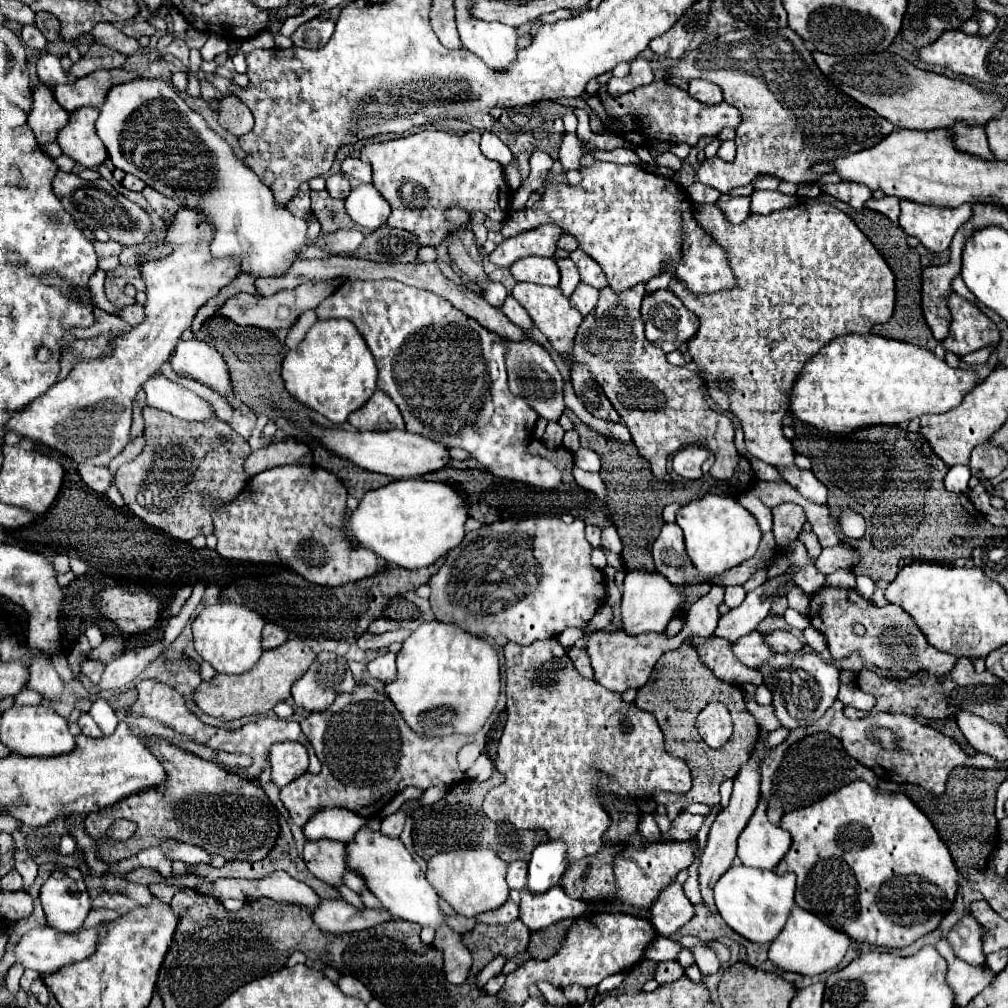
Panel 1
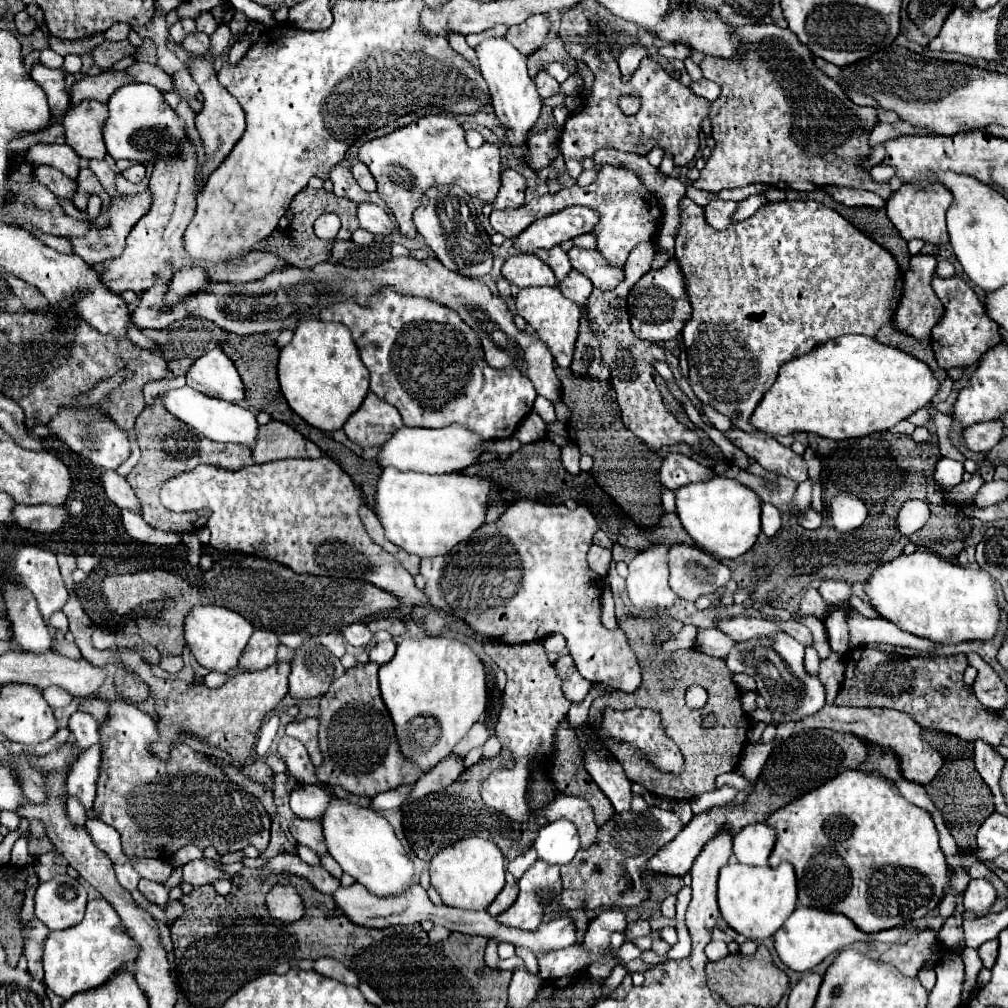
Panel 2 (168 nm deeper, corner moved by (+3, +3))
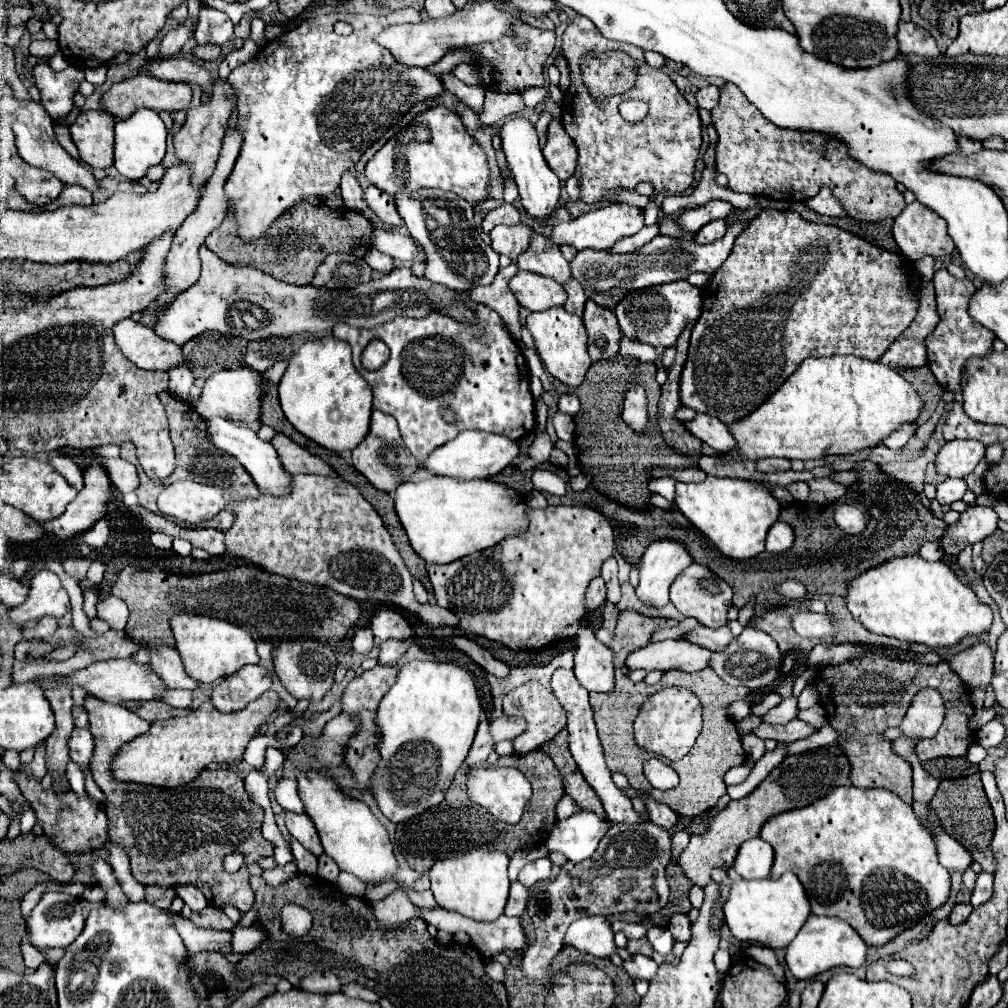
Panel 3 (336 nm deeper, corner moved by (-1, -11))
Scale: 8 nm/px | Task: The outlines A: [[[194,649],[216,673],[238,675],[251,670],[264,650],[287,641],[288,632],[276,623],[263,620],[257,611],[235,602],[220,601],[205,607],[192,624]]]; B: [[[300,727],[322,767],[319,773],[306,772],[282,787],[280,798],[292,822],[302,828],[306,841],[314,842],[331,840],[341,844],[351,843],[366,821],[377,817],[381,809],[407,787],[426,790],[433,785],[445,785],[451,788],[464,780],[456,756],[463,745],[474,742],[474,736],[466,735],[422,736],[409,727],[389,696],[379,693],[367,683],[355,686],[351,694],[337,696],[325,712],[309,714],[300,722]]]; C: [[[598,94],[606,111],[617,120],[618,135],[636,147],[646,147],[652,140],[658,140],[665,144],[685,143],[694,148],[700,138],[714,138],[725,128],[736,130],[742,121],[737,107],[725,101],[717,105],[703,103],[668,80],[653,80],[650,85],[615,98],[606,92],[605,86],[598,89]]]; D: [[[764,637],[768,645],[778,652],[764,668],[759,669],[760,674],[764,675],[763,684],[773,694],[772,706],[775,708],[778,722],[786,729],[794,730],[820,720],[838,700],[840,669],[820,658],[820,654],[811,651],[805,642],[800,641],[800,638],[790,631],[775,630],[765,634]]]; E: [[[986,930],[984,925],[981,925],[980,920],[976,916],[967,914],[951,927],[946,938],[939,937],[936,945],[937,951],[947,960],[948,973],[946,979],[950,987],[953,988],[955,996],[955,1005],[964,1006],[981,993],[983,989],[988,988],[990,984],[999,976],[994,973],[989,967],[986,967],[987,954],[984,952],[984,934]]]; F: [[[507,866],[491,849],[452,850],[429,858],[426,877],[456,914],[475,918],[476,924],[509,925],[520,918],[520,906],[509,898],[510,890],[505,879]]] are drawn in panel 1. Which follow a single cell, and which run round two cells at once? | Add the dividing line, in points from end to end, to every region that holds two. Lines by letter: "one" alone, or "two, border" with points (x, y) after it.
A: two, border (266, 622), (261, 631), (261, 644), (264, 649)
B: two, border (366, 820), (347, 808), (330, 807), (322, 808), (301, 827)
C: one
D: two, border (810, 651), (794, 652), (778, 653)
E: two, border (946, 938), (945, 940), (949, 947), (958, 958), (970, 964), (985, 966)
F: two, border (509, 900), (507, 899), (493, 910), (478, 912), (473, 917)

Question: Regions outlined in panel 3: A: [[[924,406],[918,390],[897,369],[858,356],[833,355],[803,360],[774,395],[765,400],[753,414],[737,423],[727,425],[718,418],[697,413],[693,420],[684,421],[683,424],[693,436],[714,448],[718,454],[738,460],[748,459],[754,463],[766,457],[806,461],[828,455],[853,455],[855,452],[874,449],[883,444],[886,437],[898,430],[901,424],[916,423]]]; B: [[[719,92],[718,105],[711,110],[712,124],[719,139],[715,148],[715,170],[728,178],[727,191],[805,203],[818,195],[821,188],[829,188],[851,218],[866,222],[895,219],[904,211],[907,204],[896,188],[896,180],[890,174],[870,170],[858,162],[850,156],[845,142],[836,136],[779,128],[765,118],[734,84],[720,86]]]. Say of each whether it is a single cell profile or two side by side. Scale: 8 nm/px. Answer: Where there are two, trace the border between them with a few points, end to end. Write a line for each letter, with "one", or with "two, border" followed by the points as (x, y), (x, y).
A: two, border (729, 425), (729, 432), (736, 442), (736, 450), (734, 452), (730, 451), (727, 454)
B: one

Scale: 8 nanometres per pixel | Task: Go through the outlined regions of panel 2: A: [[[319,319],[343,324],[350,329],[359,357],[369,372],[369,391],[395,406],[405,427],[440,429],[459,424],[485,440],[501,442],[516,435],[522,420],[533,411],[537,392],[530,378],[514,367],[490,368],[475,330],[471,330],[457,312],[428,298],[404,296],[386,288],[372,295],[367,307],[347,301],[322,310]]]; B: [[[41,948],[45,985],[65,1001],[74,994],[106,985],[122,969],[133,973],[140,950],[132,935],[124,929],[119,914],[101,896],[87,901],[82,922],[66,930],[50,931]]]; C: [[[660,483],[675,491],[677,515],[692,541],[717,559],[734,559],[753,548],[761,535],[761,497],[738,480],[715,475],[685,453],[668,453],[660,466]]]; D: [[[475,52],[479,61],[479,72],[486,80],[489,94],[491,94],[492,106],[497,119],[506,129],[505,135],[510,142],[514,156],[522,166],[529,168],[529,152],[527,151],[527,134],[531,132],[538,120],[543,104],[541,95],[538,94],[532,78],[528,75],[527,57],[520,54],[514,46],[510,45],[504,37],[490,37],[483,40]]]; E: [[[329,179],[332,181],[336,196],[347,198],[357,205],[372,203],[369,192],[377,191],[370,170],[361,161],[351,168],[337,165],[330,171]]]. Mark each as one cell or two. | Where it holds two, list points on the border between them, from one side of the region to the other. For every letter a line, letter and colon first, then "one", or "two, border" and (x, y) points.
A: one
B: one
C: two, border (715, 475), (704, 480), (684, 484), (675, 491)
D: one
E: two, border (351, 168), (350, 171), (354, 180), (368, 192)

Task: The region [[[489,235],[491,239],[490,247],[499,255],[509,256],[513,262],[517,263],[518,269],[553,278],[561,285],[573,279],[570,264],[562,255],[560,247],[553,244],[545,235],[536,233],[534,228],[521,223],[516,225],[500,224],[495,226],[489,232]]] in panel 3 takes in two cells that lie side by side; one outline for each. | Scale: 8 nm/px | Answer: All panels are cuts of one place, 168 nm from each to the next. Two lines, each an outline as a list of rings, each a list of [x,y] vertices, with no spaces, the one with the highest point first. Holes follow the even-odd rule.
[[[500,224],[489,232],[490,247],[499,255],[505,254],[513,262],[516,262],[518,256],[530,247],[530,242],[535,234],[534,228],[526,226],[526,224]]]
[[[543,234],[533,235],[530,247],[518,256],[516,263],[520,270],[553,278],[561,285],[573,279],[570,264],[562,255],[560,247]]]

